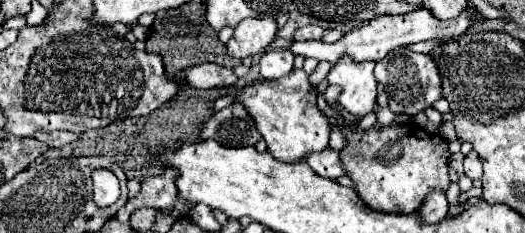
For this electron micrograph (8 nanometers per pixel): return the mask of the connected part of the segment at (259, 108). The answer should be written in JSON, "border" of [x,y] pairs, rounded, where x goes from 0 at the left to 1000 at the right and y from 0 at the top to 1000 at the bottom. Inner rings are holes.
{"border":[[[558,296],[550,322],[528,348],[482,348],[459,382],[421,373],[413,382],[413,408],[444,408],[448,442],[459,442],[470,468],[470,485],[478,485],[486,545],[509,605],[509,639],[531,691],[577,691],[585,657],[615,648],[627,622],[627,511],[608,476],[577,296]]]}

